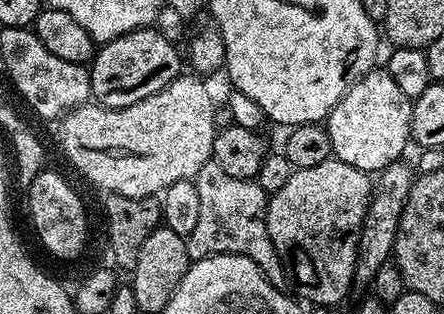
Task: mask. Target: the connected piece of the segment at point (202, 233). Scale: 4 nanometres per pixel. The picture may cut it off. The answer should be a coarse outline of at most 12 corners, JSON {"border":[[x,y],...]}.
{"border":[[213,160],[192,181],[200,217],[188,256],[239,254],[277,290],[268,194]]}

